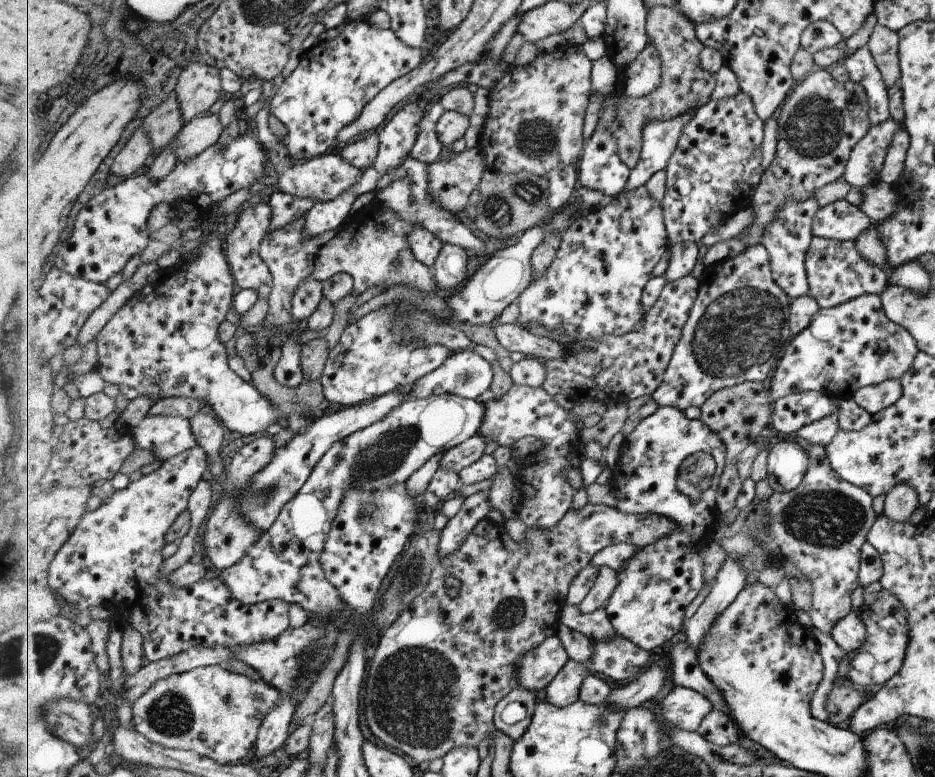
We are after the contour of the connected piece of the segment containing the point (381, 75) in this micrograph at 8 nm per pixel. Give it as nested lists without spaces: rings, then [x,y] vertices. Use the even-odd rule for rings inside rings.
[[[367,18],[351,20],[348,27],[331,41],[314,41],[312,47],[303,50],[299,64],[286,78],[271,100],[270,111],[288,128],[285,139],[288,154],[299,160],[311,160],[335,148],[340,132],[359,119],[364,108],[387,88],[394,80],[413,72],[423,63],[423,52],[419,47],[403,43],[392,29],[381,29],[372,25]]]

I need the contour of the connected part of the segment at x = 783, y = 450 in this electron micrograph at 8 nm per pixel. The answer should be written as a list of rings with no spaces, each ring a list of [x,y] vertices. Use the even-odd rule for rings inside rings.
[[[778,439],[769,443],[768,482],[778,493],[796,489],[808,465],[806,452],[794,440]]]

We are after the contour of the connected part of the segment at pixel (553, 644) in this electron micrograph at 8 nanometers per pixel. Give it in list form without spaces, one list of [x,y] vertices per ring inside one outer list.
[[[559,635],[545,639],[539,647],[529,651],[520,660],[519,687],[533,692],[546,690],[570,659],[568,649]]]

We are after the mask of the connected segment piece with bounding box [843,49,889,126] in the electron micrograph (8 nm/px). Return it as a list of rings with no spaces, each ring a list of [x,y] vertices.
[[[856,50],[843,60],[848,80],[859,83],[868,98],[870,126],[882,123],[889,117],[886,86],[868,50]]]

